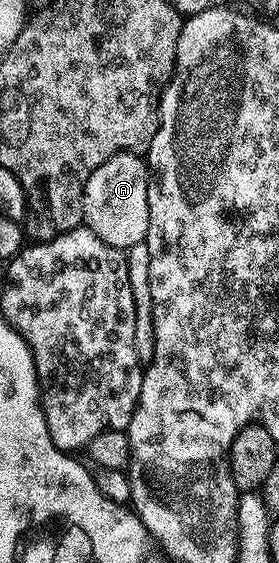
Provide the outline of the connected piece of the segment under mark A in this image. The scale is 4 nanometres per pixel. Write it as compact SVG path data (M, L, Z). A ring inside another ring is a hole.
M122 152L111 156L91 172L83 188L82 223L92 234L99 236L103 244L128 252L147 236L150 181L148 161L140 153Z

